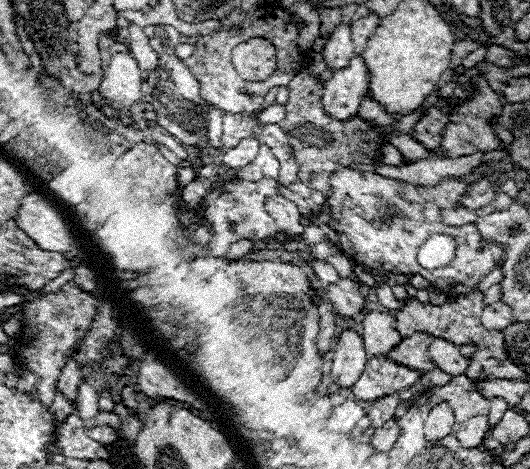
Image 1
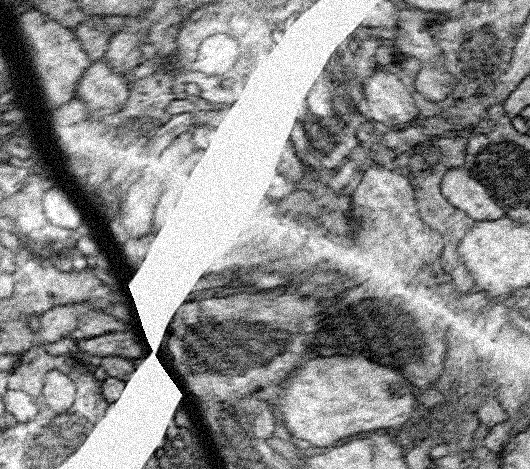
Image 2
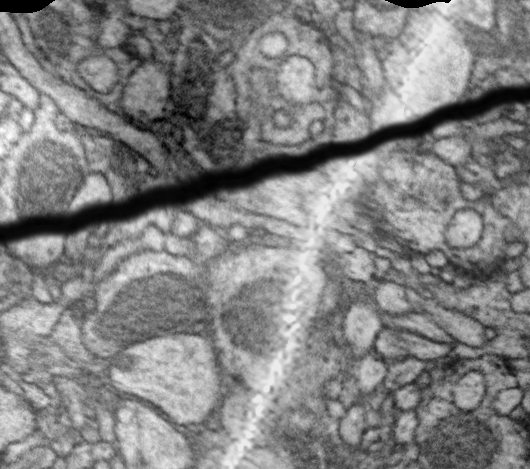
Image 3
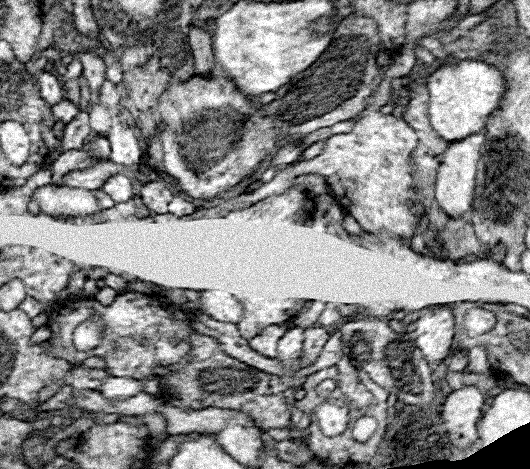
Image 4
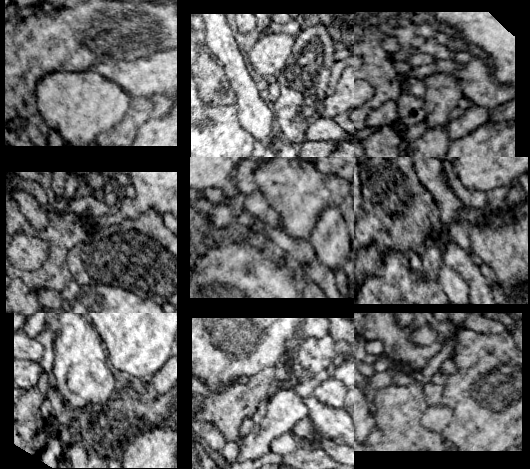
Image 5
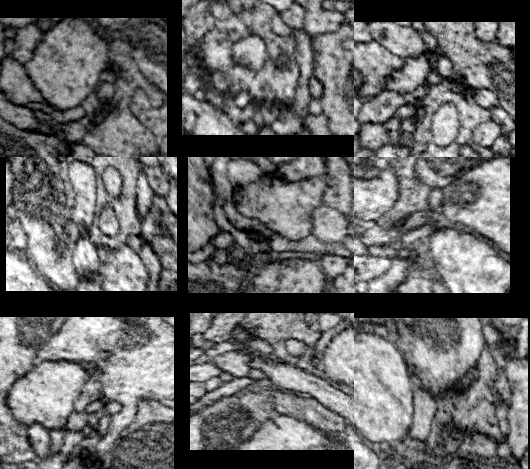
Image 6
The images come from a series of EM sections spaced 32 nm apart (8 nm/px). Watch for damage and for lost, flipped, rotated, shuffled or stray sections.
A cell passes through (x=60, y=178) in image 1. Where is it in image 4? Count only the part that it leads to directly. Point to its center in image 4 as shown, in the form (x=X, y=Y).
(x=453, y=187)

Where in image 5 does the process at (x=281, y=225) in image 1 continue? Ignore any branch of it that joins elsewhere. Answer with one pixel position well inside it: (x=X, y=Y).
(x=331, y=239)

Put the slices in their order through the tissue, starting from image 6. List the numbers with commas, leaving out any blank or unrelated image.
6, 5, 4, 3, 2, 1

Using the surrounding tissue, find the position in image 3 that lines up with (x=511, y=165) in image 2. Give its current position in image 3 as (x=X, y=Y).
(x=45, y=170)

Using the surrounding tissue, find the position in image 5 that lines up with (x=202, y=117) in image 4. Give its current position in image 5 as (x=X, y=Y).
(x=215, y=348)

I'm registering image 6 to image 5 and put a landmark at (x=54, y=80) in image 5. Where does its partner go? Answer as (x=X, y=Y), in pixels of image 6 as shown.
(x=16, y=387)

